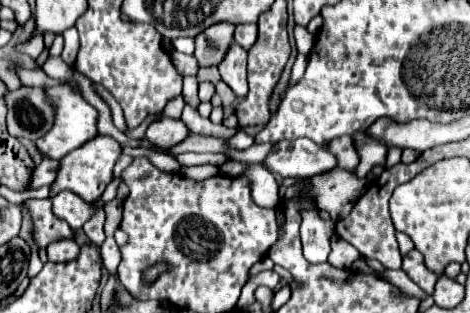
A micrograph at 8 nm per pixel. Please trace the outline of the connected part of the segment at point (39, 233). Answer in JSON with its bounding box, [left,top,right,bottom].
[21,200,73,248]

